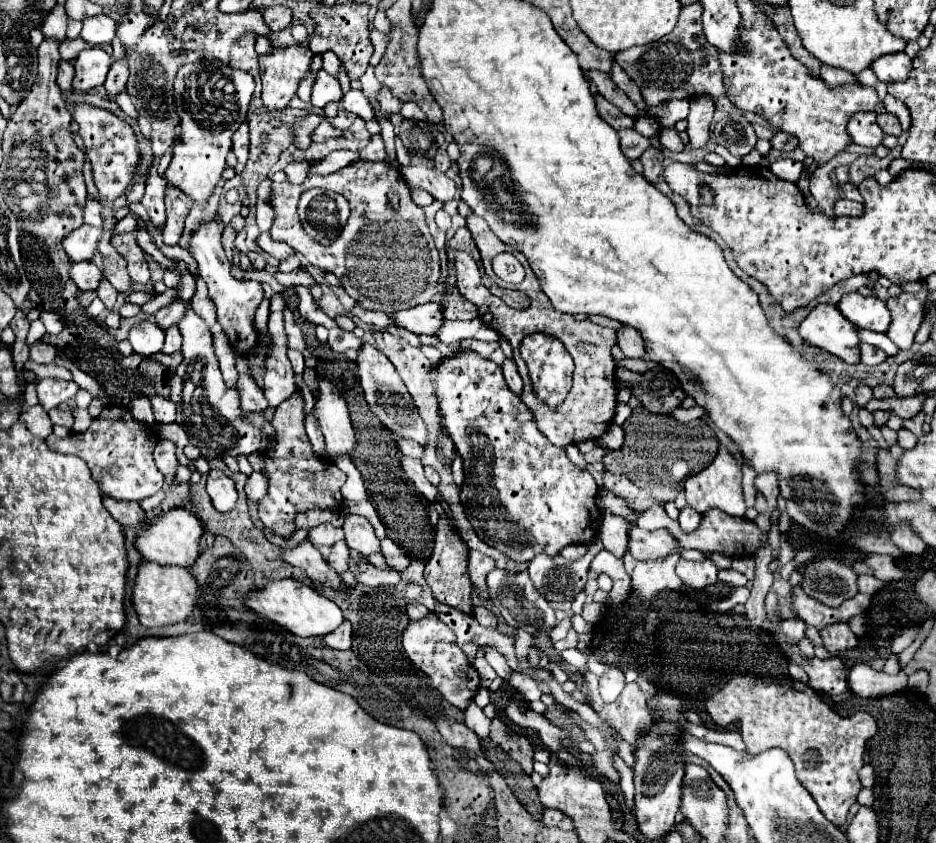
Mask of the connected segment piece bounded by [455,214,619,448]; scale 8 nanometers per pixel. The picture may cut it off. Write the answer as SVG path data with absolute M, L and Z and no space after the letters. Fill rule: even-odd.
M471 214L471 216L467 218L467 228L471 230L471 234L473 234L473 238L475 238L475 244L477 244L477 248L479 248L479 252L481 252L481 260L483 260L483 266L485 266L487 276L489 276L493 282L497 282L497 284L501 284L501 286L505 286L505 288L513 288L513 290L525 292L525 294L529 296L529 300L531 300L531 306L525 308L525 310L509 308L501 298L495 298L495 296L489 292L489 288L481 284L481 280L477 280L477 278L473 280L473 272L471 272L471 270L477 270L477 266L461 266L461 260L457 260L459 266L455 266L455 270L457 270L457 288L459 288L459 292L479 308L479 314L481 314L483 322L487 322L493 330L497 330L497 332L499 332L503 338L507 338L507 340L511 342L511 346L513 346L513 360L515 360L515 364L517 364L517 368L519 368L519 374L521 374L521 378L523 378L523 384L525 384L525 386L523 386L523 392L521 392L521 400L533 410L539 430L543 430L543 434L551 440L551 444L555 444L555 446L559 446L559 448L567 448L567 446L571 446L571 444L575 444L575 442L581 442L581 440L599 440L599 438L605 434L607 426L611 424L611 420L613 420L613 416L615 416L615 408L617 408L617 392L619 392L619 386L615 384L615 370L617 370L617 364L615 364L615 360L613 360L613 356L611 356L611 348L617 344L617 342L615 342L615 330L603 328L603 326L599 326L599 324L593 324L591 320L579 322L579 320L575 320L575 316L571 316L571 314L557 312L557 310L551 306L551 302L547 302L547 296L543 294L543 290L539 290L539 282L537 282L537 278L535 278L535 274L533 274L533 270L531 270L527 258L523 258L523 254L519 254L513 246L501 242L501 240L491 232L489 224L487 224L481 216ZM501 252L511 252L511 254L519 256L519 262L523 264L523 268L525 268L525 272L527 272L527 276L525 276L525 280L523 280L521 284L503 284L503 282L495 276L493 266L491 266L491 260L493 260L497 254L501 254ZM533 332L545 332L545 334L551 334L551 336L559 338L559 340L567 346L569 354L571 354L573 360L575 360L573 388L569 390L565 402L563 402L559 408L555 408L555 410L551 410L549 406L537 402L537 398L533 396L533 386L531 386L527 364L523 362L523 358L521 358L521 354L519 354L519 344L521 344L523 336L533 334Z

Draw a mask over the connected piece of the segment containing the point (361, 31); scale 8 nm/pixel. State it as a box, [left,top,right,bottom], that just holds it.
[309,2,373,80]

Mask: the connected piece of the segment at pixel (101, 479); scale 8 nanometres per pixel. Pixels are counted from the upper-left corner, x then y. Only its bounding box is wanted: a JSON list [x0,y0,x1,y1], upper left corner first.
[47,414,163,502]

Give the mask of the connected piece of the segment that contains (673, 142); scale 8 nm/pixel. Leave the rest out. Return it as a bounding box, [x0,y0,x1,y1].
[659,128,683,150]

